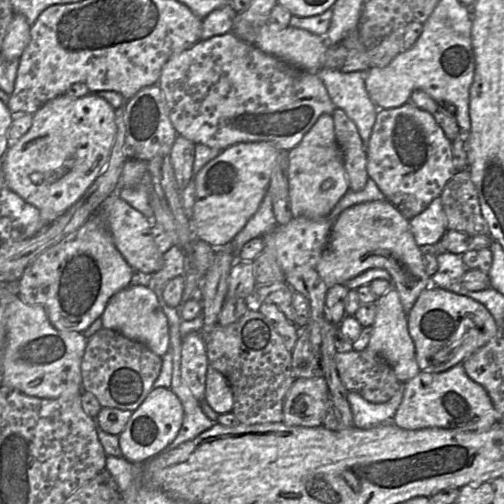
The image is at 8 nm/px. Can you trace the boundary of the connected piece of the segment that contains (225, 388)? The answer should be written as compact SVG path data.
M211 366L206 375L205 398L219 415L232 412L234 398L231 386L225 376Z

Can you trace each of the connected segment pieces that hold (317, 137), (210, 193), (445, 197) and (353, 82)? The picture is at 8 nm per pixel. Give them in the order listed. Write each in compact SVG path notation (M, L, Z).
M322 114L298 145L288 151L288 194L293 217L328 217L349 190L343 155L337 142L331 114Z
M265 141L241 142L222 150L199 171L191 223L195 235L214 248L226 248L256 213L268 191L281 150Z
M468 169L457 171L443 188L441 202L447 218L447 229L470 235L487 235L489 227L484 219L477 189Z
M321 68L318 72L333 104L354 122L367 147L376 121L378 108L365 87L365 72L341 72Z

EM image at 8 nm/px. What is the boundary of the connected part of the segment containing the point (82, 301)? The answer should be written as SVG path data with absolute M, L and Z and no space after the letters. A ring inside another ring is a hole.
M93 216L25 269L17 283L17 295L25 304L43 306L57 330L83 333L101 317L111 297L130 286L134 271L116 248L105 223Z

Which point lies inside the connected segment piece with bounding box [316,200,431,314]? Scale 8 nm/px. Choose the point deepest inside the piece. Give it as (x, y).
(370, 235)

